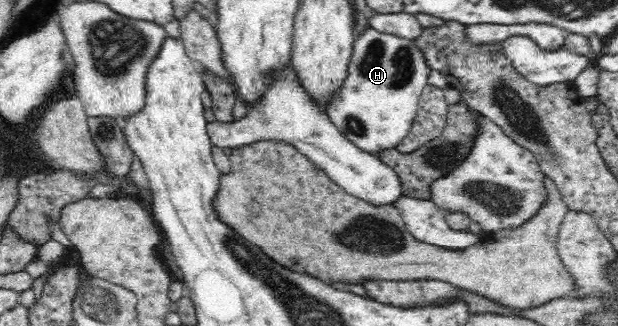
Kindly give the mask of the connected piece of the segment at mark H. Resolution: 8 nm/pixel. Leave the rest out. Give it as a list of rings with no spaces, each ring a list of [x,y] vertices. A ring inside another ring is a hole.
[[[367,27],[355,39],[346,79],[333,92],[332,97],[328,100],[328,105],[323,109],[339,132],[361,150],[377,154],[387,149],[395,149],[412,128],[415,116],[417,116],[420,96],[428,85],[430,69],[422,50],[419,50],[414,40],[386,35],[374,28]]]

